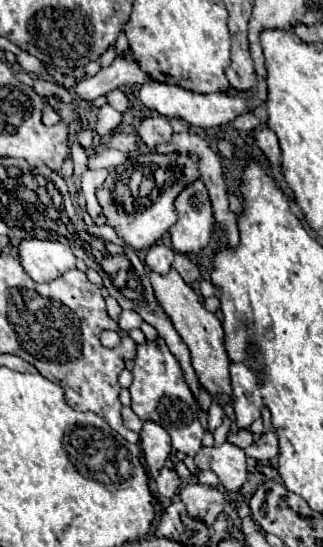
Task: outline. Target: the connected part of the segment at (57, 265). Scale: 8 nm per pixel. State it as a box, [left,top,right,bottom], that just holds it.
[17,240,77,282]

